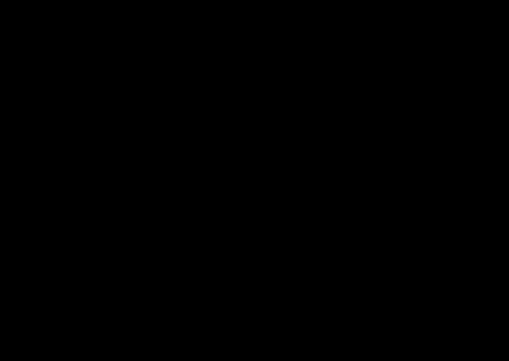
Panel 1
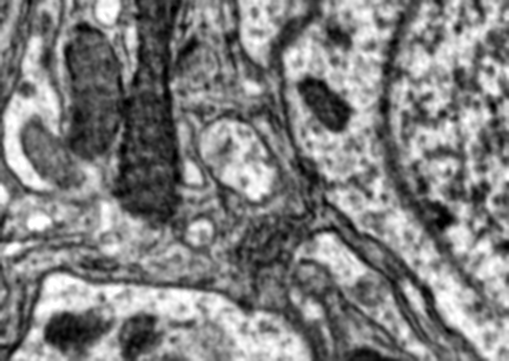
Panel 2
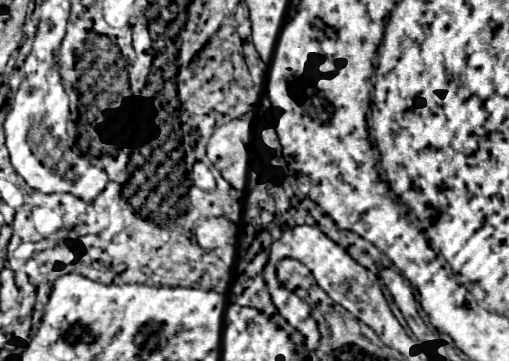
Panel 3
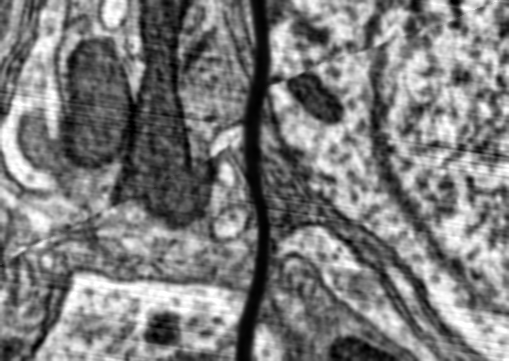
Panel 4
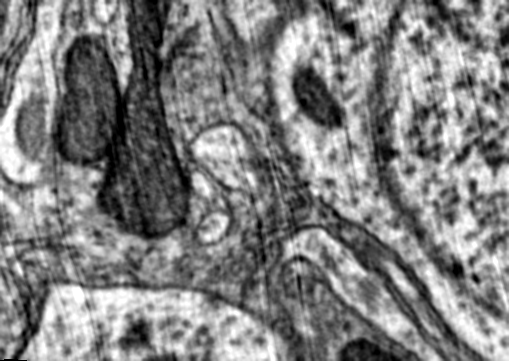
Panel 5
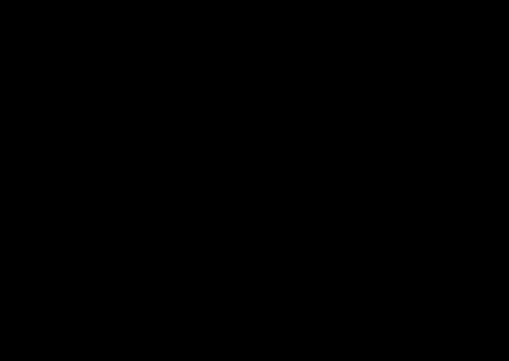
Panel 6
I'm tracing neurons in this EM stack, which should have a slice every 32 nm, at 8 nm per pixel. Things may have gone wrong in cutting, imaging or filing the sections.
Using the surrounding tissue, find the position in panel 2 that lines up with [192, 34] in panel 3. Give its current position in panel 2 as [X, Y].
[177, 31]

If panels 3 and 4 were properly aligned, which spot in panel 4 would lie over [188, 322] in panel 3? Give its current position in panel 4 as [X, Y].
[201, 315]

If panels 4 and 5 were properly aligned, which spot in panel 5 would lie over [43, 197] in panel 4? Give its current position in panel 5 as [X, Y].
[29, 194]

